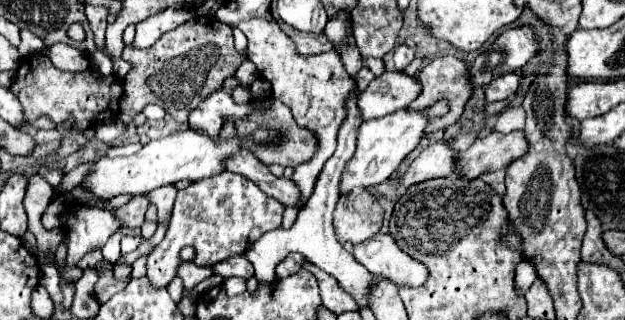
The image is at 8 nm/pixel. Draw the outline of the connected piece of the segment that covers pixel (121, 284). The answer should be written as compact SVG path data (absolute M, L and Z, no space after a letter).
M103 260L95 266L95 270L99 272L99 280L95 282L95 298L99 304L105 304L113 294L127 286L127 280L115 280L111 262Z

